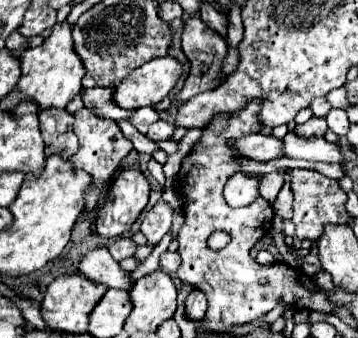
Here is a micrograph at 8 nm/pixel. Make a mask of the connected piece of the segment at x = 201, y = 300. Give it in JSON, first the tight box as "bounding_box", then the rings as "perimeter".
{"bounding_box":[185,290,207,322],"perimeter":[[[193,290],[187,298],[185,298],[185,316],[193,322],[199,322],[205,316],[207,310],[207,298],[205,294],[201,294],[201,290]]]}

